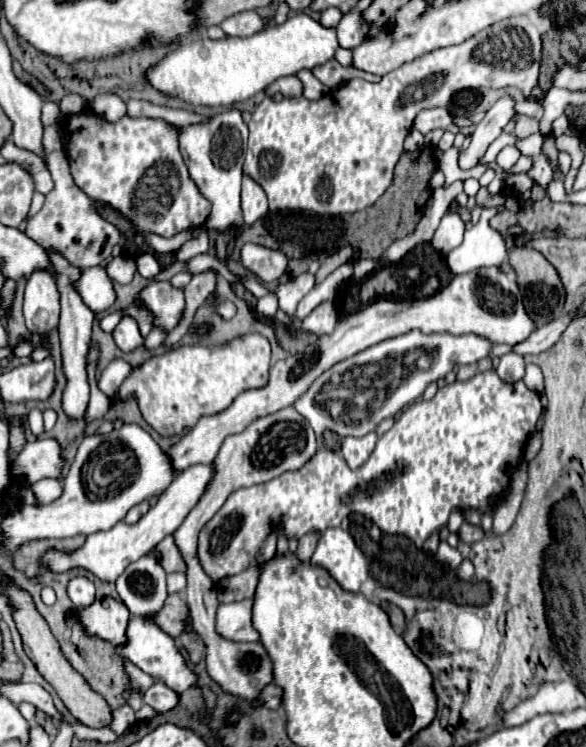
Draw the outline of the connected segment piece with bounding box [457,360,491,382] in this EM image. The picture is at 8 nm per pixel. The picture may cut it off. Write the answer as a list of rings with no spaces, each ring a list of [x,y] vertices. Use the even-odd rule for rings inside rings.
[[[481,360],[481,362],[477,362],[477,364],[459,366],[459,370],[457,370],[457,380],[465,382],[465,380],[473,378],[475,374],[479,374],[479,372],[485,372],[485,370],[489,370],[489,368],[491,368],[491,360]]]

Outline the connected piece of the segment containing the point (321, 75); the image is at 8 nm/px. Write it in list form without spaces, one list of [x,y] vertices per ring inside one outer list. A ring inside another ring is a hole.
[[[329,60],[329,62],[321,64],[321,68],[313,68],[313,76],[321,84],[325,84],[327,88],[337,88],[341,82],[347,82],[351,78],[365,78],[369,82],[379,80],[379,76],[375,76],[375,74],[363,72],[363,70],[355,68],[355,66],[343,66],[337,60]]]

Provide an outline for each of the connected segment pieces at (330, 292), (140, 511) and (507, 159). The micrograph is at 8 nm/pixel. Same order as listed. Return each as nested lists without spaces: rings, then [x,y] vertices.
[[[343,264],[341,268],[337,268],[337,272],[329,274],[319,286],[315,286],[315,288],[299,302],[299,306],[297,306],[297,316],[299,316],[299,318],[305,318],[305,316],[309,316],[319,304],[333,300],[337,288],[341,286],[341,282],[345,282],[345,280],[351,276],[351,270],[353,270],[351,264]]]
[[[145,500],[145,502],[137,504],[137,508],[131,508],[131,510],[129,510],[129,514],[125,516],[125,522],[127,522],[127,524],[135,524],[141,516],[145,516],[147,510],[149,510],[149,502]]]
[[[505,146],[505,148],[501,150],[501,154],[497,156],[497,162],[501,164],[503,170],[507,170],[507,168],[511,168],[511,166],[517,162],[519,156],[521,156],[521,152],[519,152],[515,146]]]

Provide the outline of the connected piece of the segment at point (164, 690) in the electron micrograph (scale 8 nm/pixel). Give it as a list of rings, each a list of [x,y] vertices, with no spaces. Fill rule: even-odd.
[[[155,684],[145,692],[145,702],[153,706],[158,713],[165,713],[179,704],[179,694],[167,686]]]

